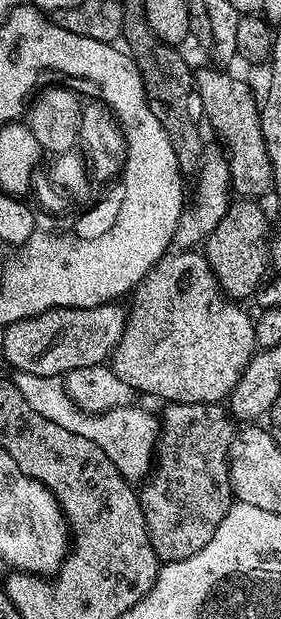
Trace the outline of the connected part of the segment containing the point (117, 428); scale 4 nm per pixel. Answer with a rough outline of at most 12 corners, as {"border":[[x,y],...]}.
{"border":[[20,371],[40,417],[100,445],[125,479],[156,459],[160,423],[139,405],[93,415],[61,378]]}

